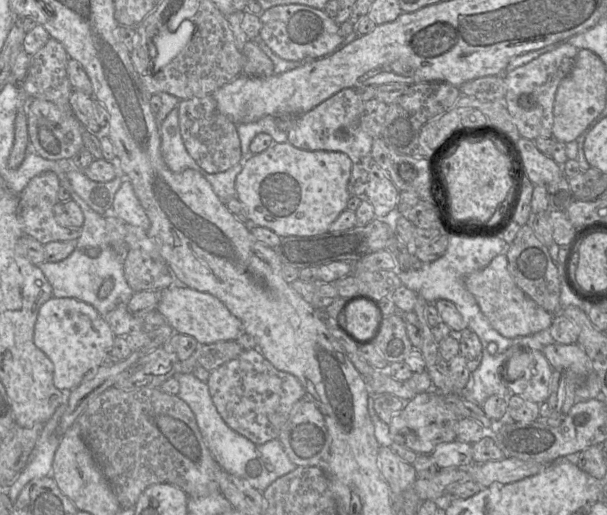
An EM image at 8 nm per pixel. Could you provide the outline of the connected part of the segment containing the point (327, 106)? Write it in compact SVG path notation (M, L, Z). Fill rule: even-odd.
M345 88L318 106L296 117L287 132L288 142L296 148L307 151L335 151L346 153L352 160L352 173L348 183L350 196L364 197L372 157L374 138L366 133L360 125L363 101L354 88Z

